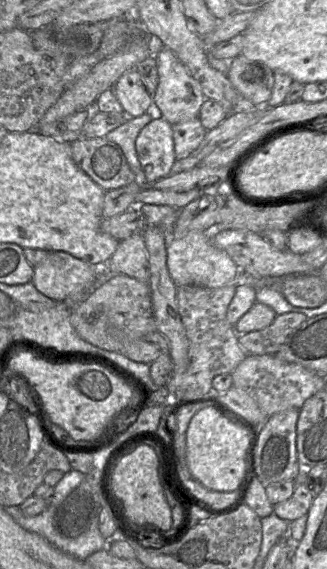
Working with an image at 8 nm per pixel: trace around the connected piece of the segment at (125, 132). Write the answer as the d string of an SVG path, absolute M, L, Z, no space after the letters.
M154 102L147 112L140 117L131 117L124 124L109 132L105 138L116 143L123 151L130 169L136 176L134 182L137 185L146 183L145 175L136 153L135 142L140 131L154 119L162 117L161 110Z

